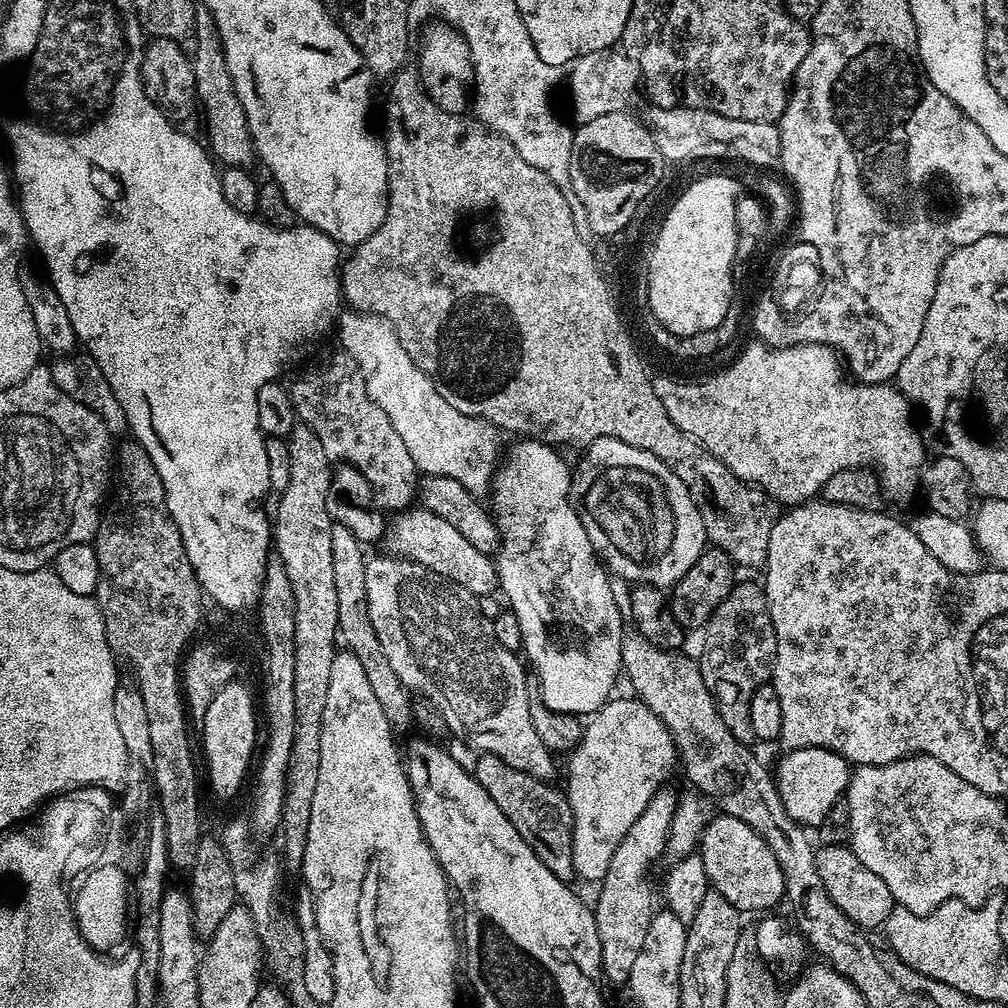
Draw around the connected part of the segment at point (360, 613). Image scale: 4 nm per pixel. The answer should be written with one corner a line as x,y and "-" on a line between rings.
333,523
331,528
331,553
333,555
334,586
338,597
338,618
339,635
341,641
346,642
345,647
358,658
362,665
363,674
370,684
370,690
378,700
382,712
386,716
387,724
393,733
411,729
411,697
407,688
394,672
390,660
386,658
385,651
382,650
378,636
374,633
373,623
370,622
368,599
366,590
370,581
367,557
360,548
357,533
343,527
341,524

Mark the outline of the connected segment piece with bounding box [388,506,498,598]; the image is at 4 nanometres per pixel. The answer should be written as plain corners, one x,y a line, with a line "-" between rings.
413,506
397,515
388,528
388,548
393,557
421,564
434,574
442,574
450,582
470,590
477,598
490,596
497,591
496,565
493,557
482,550
474,550
450,522
438,518
438,514
427,512
423,506

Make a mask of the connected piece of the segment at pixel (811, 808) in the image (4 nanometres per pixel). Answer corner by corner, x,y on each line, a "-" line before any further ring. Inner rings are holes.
793,748
783,755
780,765
774,768
776,789
782,798
782,806
797,824
818,826
848,791
849,761
829,748

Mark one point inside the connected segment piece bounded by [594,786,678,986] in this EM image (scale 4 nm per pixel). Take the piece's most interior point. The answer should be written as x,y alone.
623,912

